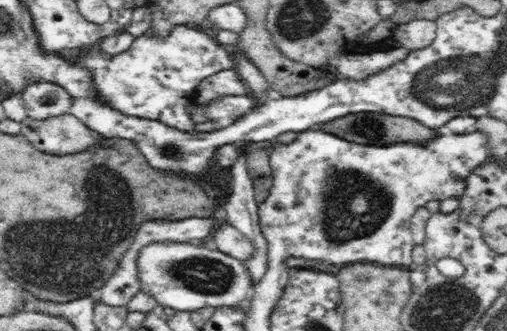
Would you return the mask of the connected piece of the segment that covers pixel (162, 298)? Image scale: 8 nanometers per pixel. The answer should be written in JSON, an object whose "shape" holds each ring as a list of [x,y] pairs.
{"shape":[[[152,242],[136,258],[136,277],[140,290],[154,298],[158,305],[178,312],[198,311],[204,306],[238,306],[253,292],[252,279],[244,261],[219,252],[203,242]]]}

